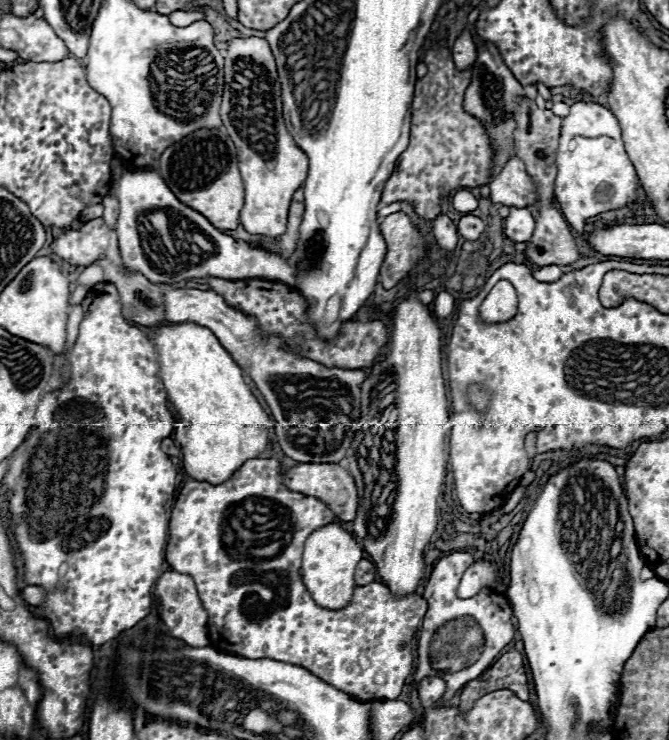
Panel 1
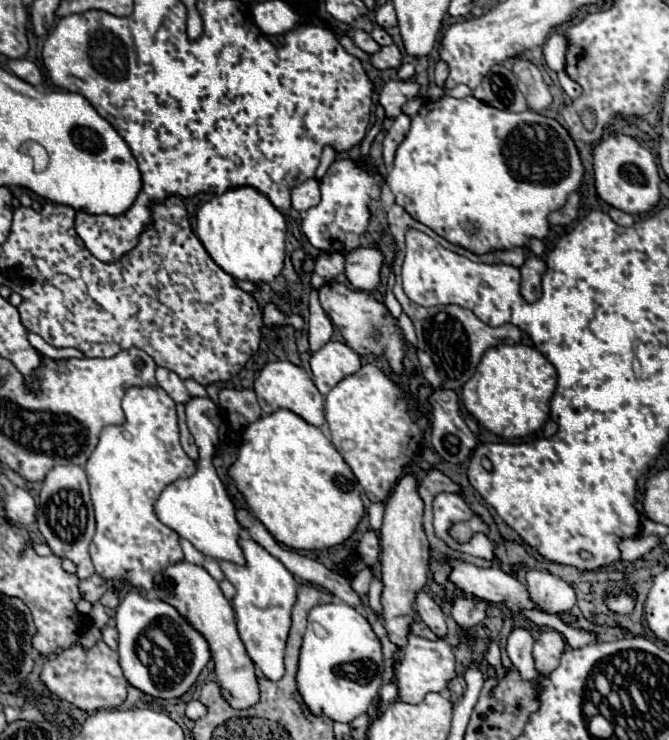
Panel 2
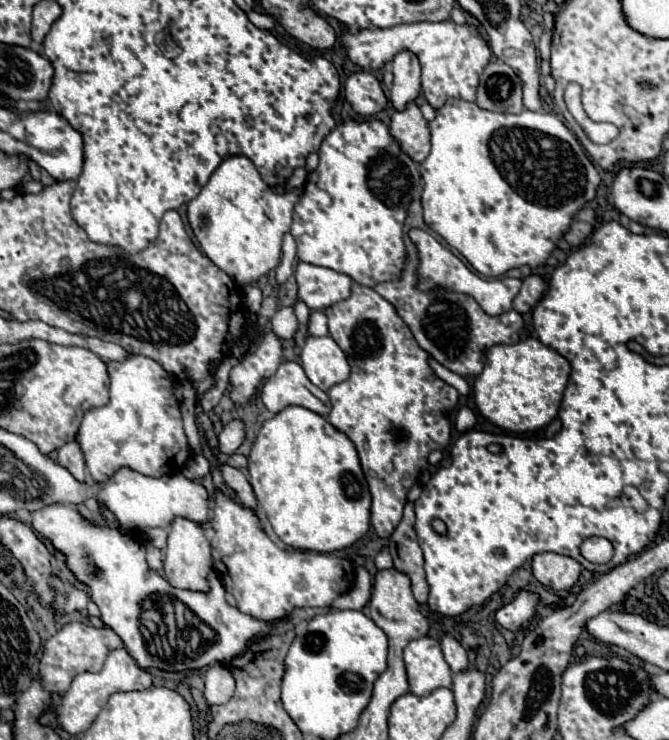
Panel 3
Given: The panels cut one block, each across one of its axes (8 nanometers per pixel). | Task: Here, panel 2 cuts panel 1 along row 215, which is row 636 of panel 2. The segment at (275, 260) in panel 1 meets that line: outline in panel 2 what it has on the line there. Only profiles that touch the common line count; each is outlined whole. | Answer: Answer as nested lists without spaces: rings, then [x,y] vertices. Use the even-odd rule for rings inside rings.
[[[130,590],[124,600],[120,602],[120,606],[116,608],[116,630],[118,630],[118,656],[120,656],[120,666],[124,672],[124,678],[128,680],[130,686],[138,688],[140,692],[152,696],[152,698],[180,698],[198,678],[198,674],[202,672],[202,668],[208,664],[210,660],[210,650],[206,646],[206,640],[172,608],[166,606],[166,602],[158,602],[158,600],[148,600],[144,598],[140,592]],[[152,628],[160,628],[164,636],[168,636],[172,648],[166,650],[162,646],[158,646],[158,642],[154,642],[148,634]]]

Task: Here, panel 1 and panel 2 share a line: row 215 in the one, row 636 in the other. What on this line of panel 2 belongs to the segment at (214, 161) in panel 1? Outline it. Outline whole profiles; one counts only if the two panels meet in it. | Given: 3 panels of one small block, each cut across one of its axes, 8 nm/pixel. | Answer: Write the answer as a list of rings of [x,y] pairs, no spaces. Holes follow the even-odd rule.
[[[178,562],[174,566],[168,566],[164,572],[156,574],[154,578],[154,590],[150,592],[150,598],[162,600],[178,610],[178,614],[204,636],[204,640],[210,646],[210,654],[214,660],[214,674],[216,682],[228,700],[228,704],[234,710],[252,708],[260,702],[260,688],[258,688],[258,676],[254,670],[254,662],[250,660],[234,620],[234,610],[230,602],[224,598],[218,582],[202,568],[194,566],[190,562]]]

